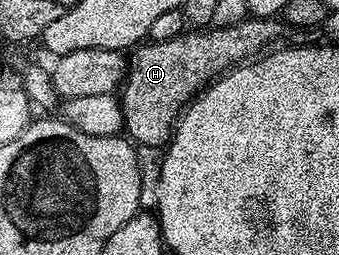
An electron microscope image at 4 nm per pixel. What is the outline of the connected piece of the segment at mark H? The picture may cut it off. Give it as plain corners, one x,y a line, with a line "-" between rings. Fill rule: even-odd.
248,16
227,27
201,27
181,33
175,39
142,43
128,58
127,72
119,90
124,132
138,146
160,150
168,145
177,118
185,112
186,105
222,73
229,72
234,65
244,65
274,47
320,45
322,41
320,28
304,29
275,17

